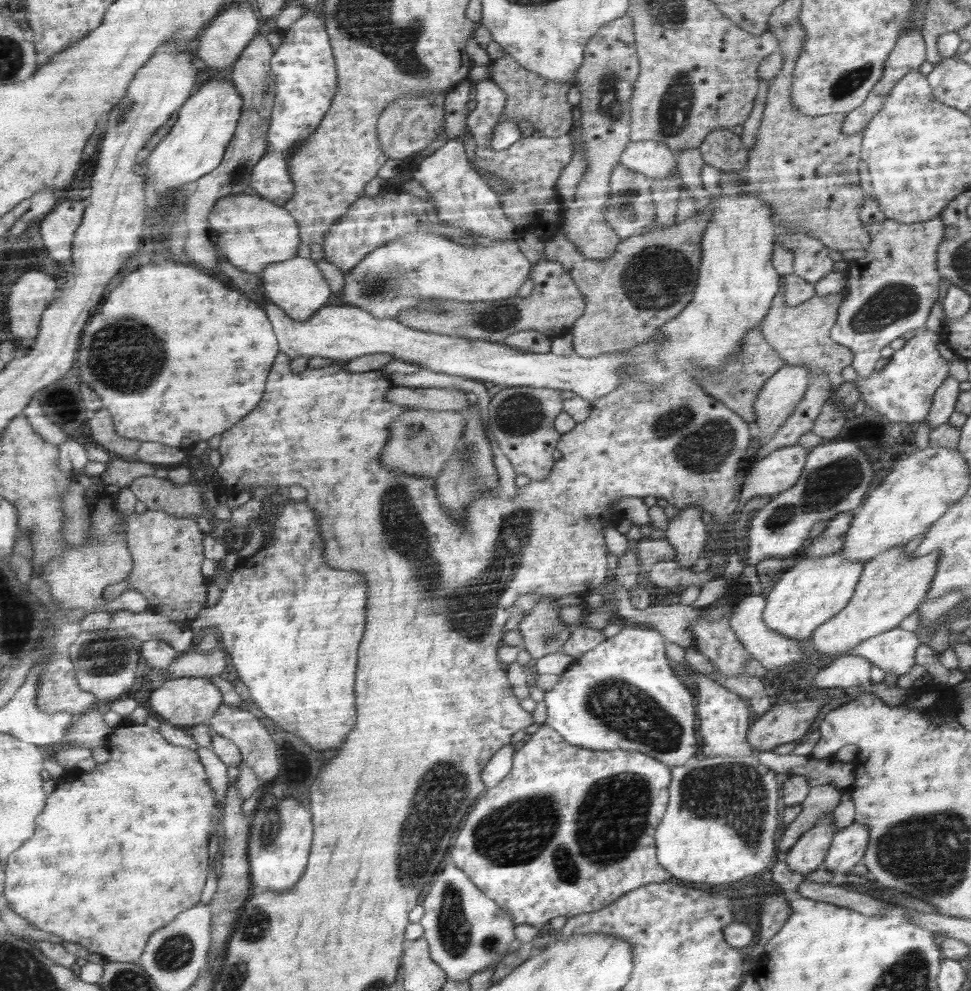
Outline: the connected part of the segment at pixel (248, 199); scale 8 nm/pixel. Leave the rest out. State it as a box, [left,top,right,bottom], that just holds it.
[211,194,302,274]

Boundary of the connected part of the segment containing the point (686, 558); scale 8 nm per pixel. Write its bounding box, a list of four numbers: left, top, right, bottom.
[664,505,710,570]

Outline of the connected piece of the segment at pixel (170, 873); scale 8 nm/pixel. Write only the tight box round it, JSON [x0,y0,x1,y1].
[5,723,226,962]

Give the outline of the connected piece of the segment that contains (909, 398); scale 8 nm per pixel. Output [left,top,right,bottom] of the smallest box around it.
[852,327,949,424]

